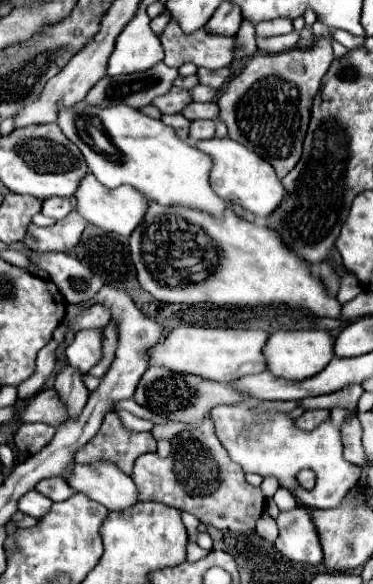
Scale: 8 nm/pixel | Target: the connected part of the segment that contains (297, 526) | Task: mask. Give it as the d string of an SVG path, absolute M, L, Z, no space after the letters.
M304 505L280 513L278 529L280 535L276 539L276 549L280 551L282 557L294 563L308 563L308 565L322 563L318 535Z

